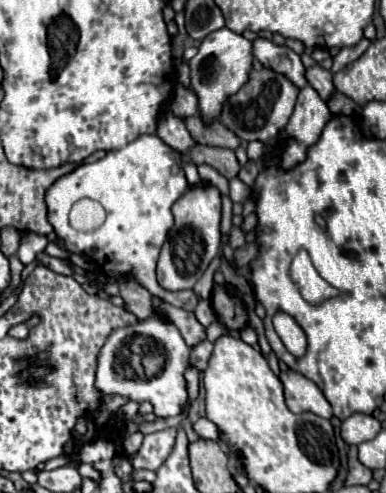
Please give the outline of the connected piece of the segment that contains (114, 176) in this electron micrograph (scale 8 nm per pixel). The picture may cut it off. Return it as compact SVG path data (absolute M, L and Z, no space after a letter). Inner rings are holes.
M142 135L124 149L110 151L98 163L82 165L72 175L62 177L58 185L52 185L46 193L48 221L58 237L64 239L68 251L88 255L100 271L118 271L126 277L134 277L152 295L174 307L192 311L198 305L198 298L192 290L170 292L156 283L158 251L174 225L170 207L186 189L188 181L182 171L182 155L162 143L156 135ZM86 197L98 199L108 217L100 229L80 233L70 227L68 213L76 201Z

